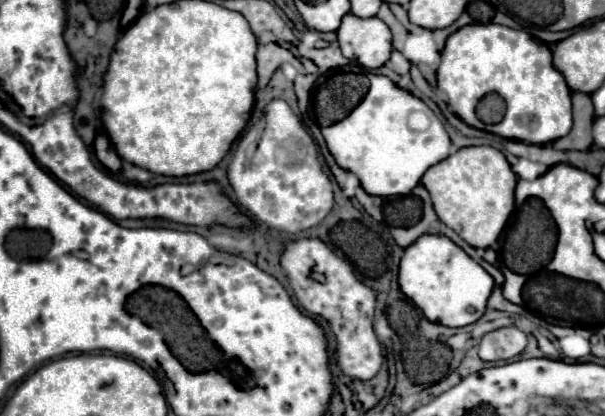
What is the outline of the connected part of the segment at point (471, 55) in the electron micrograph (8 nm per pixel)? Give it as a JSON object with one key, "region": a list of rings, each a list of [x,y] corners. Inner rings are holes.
{"region":[[[495,23],[465,25],[449,35],[437,69],[437,87],[447,95],[453,113],[467,125],[533,145],[553,143],[571,131],[572,99],[563,75],[551,63],[551,49],[525,31]],[[487,93],[499,93],[507,101],[507,113],[499,125],[479,125],[475,107]]]}

